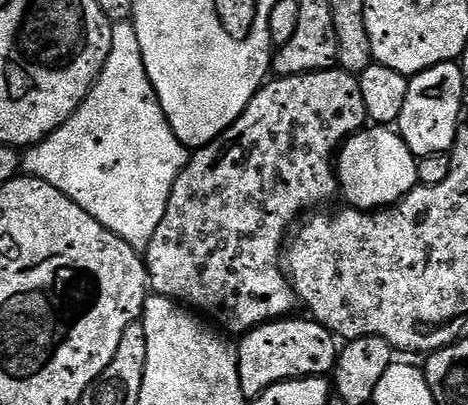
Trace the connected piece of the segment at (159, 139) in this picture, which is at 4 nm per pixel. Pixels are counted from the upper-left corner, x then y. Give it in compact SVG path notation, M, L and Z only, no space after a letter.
M117 22L113 24L109 57L87 98L77 107L75 114L63 122L63 126L55 129L47 139L32 145L21 156L20 171L47 182L47 186L55 186L55 190L67 194L71 202L83 206L95 222L107 226L107 230L123 238L123 242L132 248L143 250L151 242L151 234L155 234L159 222L163 222L173 183L189 165L190 155L190 149L175 138L175 130L171 130L163 114L163 106L141 57L139 34L132 23Z

